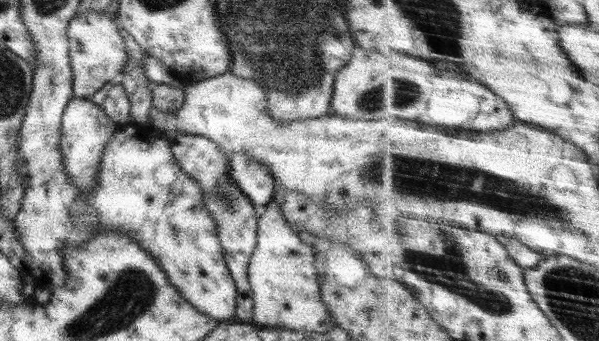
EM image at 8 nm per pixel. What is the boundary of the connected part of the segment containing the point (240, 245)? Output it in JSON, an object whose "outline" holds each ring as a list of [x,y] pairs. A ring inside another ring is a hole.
{"outline":[[[177,135],[169,140],[169,144],[181,170],[191,180],[195,180],[195,184],[201,188],[203,204],[205,204],[209,216],[217,224],[217,236],[219,236],[223,256],[236,286],[235,315],[241,319],[241,322],[252,320],[253,295],[248,281],[248,264],[256,247],[257,222],[261,209],[254,205],[253,201],[239,188],[239,185],[233,181],[233,175],[229,175],[230,155],[222,152],[215,141],[205,136]]]}

